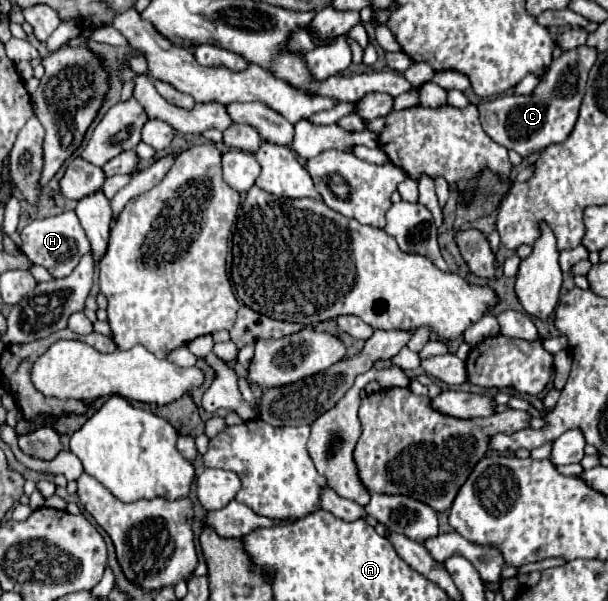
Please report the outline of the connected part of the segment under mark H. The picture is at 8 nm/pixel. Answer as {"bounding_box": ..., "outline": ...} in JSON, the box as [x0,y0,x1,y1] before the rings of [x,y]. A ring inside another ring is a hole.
{"bounding_box":[20,210,90,278],"outline":[[[66,210],[56,216],[48,216],[42,220],[32,220],[22,230],[22,246],[20,252],[30,258],[32,264],[44,266],[54,278],[66,278],[76,268],[80,256],[90,252],[90,242],[80,226],[80,220],[74,210]]]}

